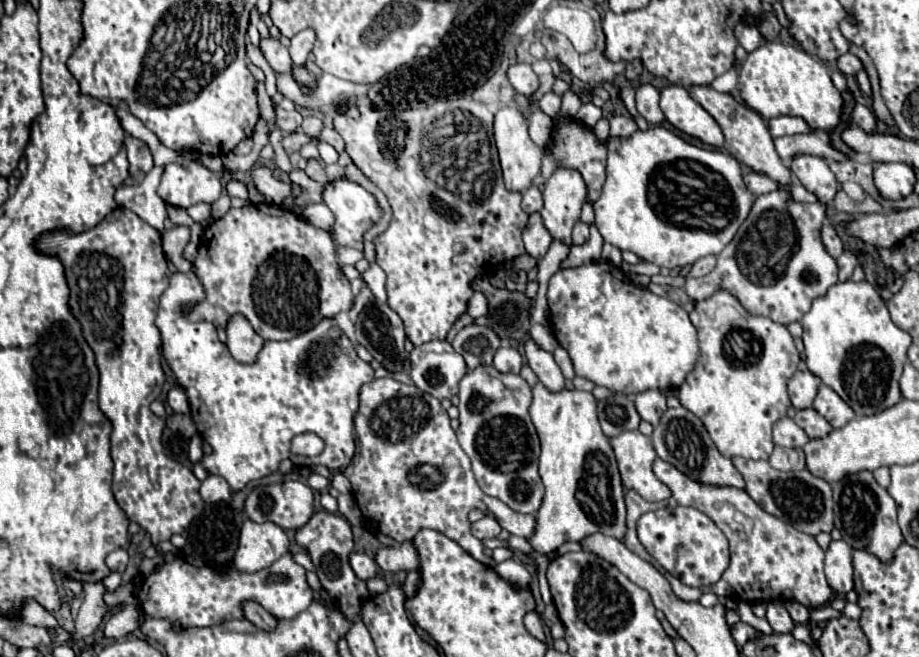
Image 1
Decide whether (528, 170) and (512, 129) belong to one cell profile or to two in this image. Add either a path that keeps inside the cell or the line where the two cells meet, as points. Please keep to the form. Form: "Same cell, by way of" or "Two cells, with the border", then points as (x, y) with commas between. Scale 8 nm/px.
Same cell, by way of (521, 150)

